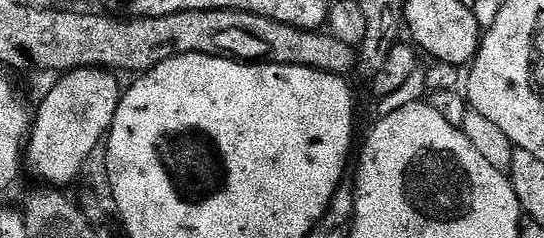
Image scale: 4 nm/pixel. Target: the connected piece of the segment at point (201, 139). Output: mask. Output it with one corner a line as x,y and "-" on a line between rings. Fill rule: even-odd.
188,126
188,130
164,134
164,138
156,142
156,158
160,158
160,170
164,170
168,186
176,190
176,198
180,198
184,206
204,206
204,202
216,202
220,194
228,194
228,182
232,182
232,170
228,170
228,154
224,154
224,146
220,146
220,142
216,142
208,130
200,130
200,126

